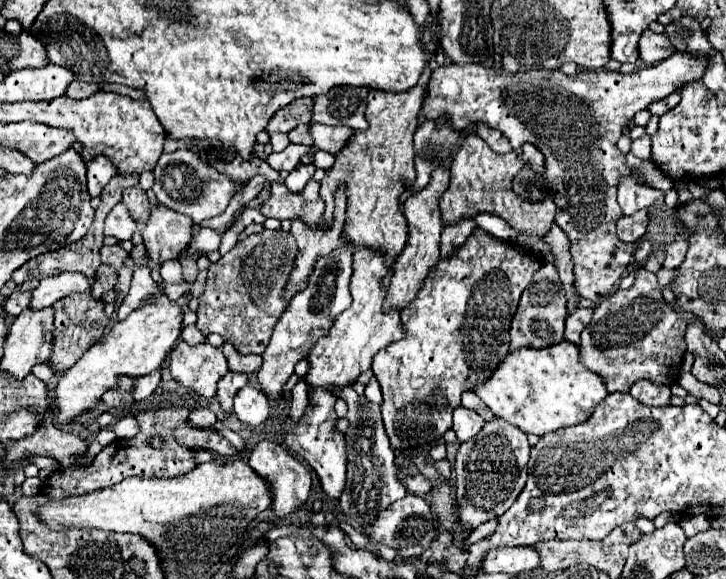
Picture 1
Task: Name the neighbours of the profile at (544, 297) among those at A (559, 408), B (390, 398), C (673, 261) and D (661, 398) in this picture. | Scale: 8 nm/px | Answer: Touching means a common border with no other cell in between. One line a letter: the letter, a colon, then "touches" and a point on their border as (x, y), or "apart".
A: touches (536, 347)
B: touches (517, 305)
C: apart
D: apart

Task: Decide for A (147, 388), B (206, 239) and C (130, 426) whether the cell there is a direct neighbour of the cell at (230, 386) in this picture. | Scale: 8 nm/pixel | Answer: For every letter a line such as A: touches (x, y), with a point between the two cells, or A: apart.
A: apart
B: apart
C: apart

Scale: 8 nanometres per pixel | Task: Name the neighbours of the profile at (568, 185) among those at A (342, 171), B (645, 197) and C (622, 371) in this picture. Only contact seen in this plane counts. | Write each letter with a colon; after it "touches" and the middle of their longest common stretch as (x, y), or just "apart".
A: touches (425, 94)
B: touches (617, 193)
C: touches (606, 295)

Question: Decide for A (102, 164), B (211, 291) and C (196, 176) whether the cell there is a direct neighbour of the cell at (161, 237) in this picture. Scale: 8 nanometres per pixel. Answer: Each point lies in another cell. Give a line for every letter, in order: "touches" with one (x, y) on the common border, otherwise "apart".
A: apart
B: apart
C: touches (178, 212)

